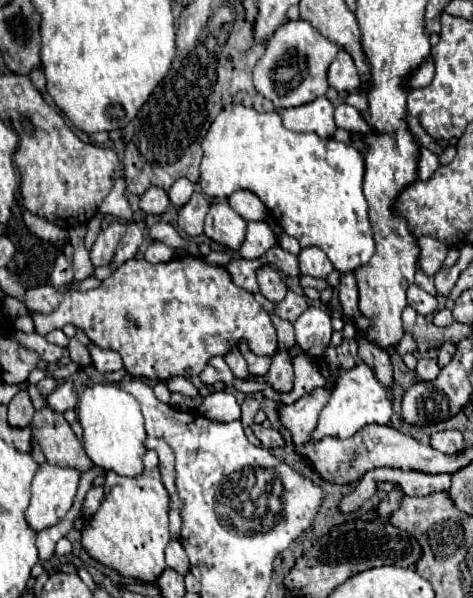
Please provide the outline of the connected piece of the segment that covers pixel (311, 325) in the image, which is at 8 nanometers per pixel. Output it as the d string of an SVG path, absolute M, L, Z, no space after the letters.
M321 307L305 309L297 317L293 327L295 327L295 339L299 347L311 357L321 357L333 333L331 317L327 315L326 309Z

